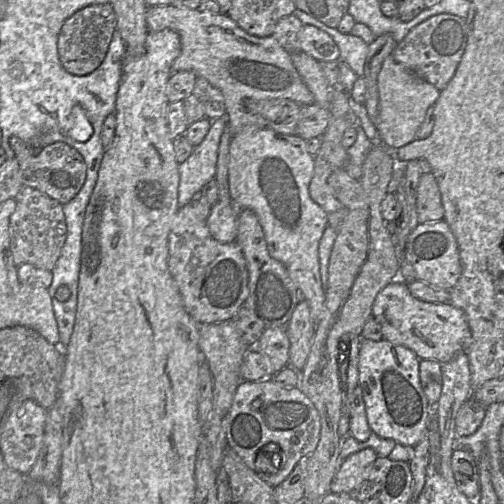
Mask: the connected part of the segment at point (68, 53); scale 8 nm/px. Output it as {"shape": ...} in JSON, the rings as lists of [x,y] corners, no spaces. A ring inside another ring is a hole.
{"shape":[[[110,3],[89,5],[70,16],[57,41],[59,61],[65,71],[75,76],[86,76],[95,71],[107,54],[115,30],[116,14]]]}

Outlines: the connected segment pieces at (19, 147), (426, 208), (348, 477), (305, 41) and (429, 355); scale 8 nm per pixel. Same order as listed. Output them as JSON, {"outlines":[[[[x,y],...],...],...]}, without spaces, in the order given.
{"outlines":[[[[17,136],[9,138],[9,145],[19,164],[23,186],[37,189],[62,205],[71,201],[83,187],[87,177],[87,165],[83,156],[72,146],[55,142],[42,148],[38,155],[34,155],[35,148]]],[[[433,173],[420,176],[417,188],[417,214],[419,224],[444,220],[441,193]]],[[[365,448],[348,456],[338,467],[330,486],[330,492],[350,492],[367,477],[370,467],[377,458],[376,452]]],[[[304,24],[298,33],[300,50],[317,61],[339,61],[340,51],[332,37],[323,30]]],[[[400,277],[387,284],[375,297],[372,316],[379,323],[384,340],[411,350],[419,360],[435,360],[441,364],[458,353],[465,353],[471,338],[466,316],[450,303],[429,303],[411,295]]]]}

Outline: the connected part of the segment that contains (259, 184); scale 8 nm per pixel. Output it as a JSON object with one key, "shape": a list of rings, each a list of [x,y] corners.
{"shape":[[[247,126],[231,137],[228,162],[231,199],[239,209],[249,209],[255,213],[263,229],[269,254],[287,268],[301,300],[309,304],[316,326],[326,299],[320,274],[319,242],[328,226],[328,217],[310,197],[309,185],[314,168],[315,156],[307,151],[306,140],[297,135]]]}

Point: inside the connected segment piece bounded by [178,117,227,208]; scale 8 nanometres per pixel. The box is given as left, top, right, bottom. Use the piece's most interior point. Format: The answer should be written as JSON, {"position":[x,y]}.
{"position":[200,167]}

